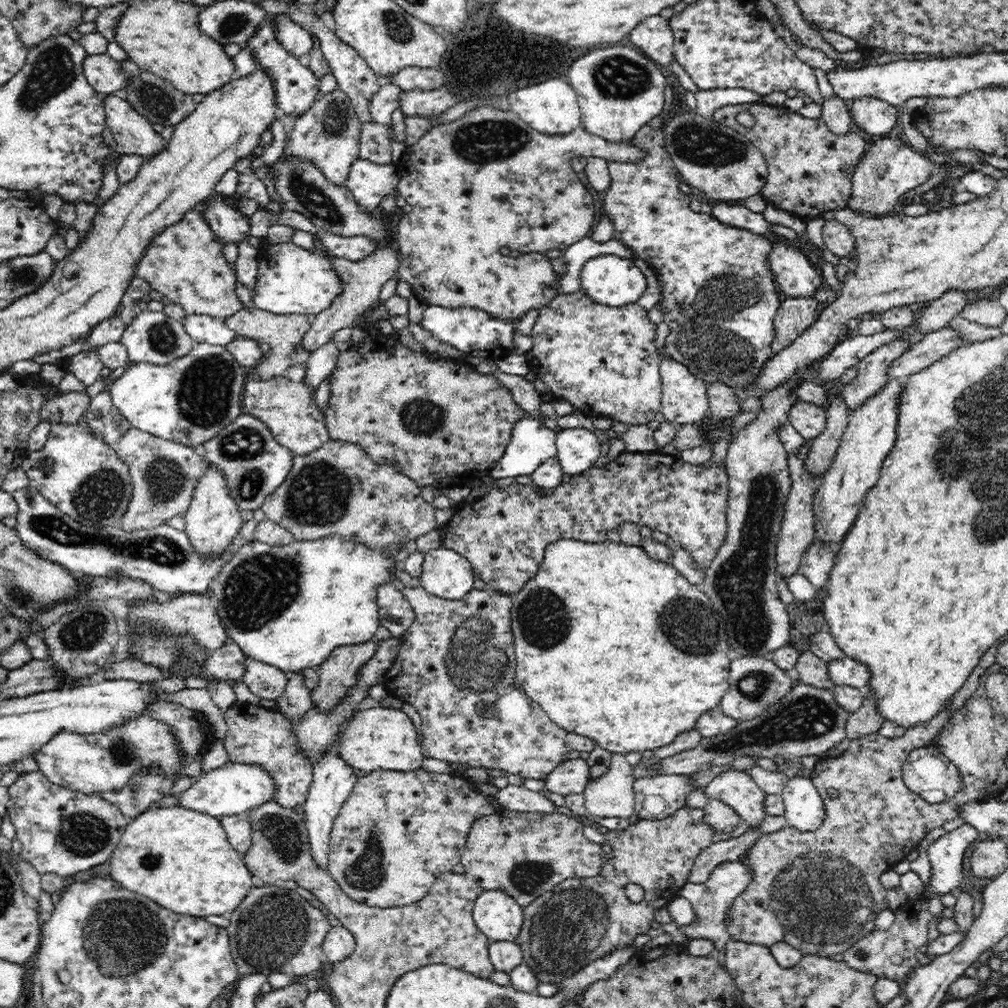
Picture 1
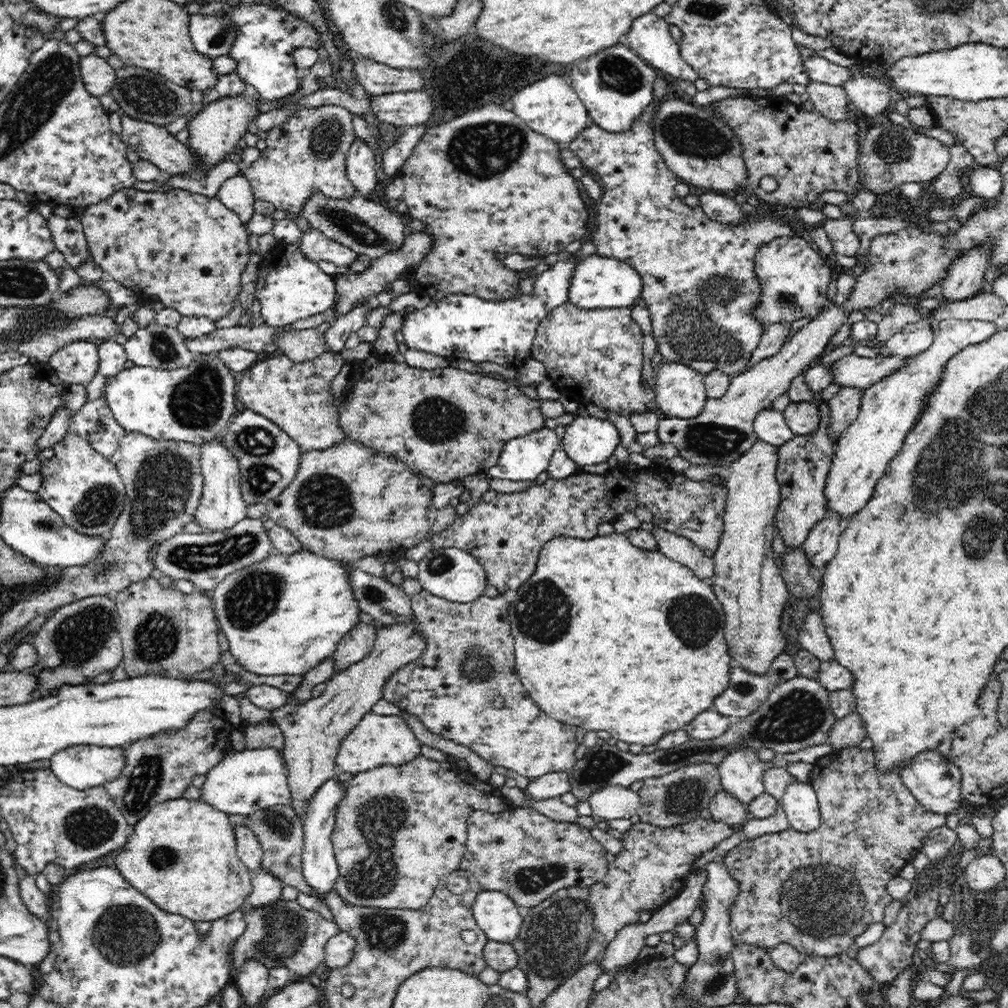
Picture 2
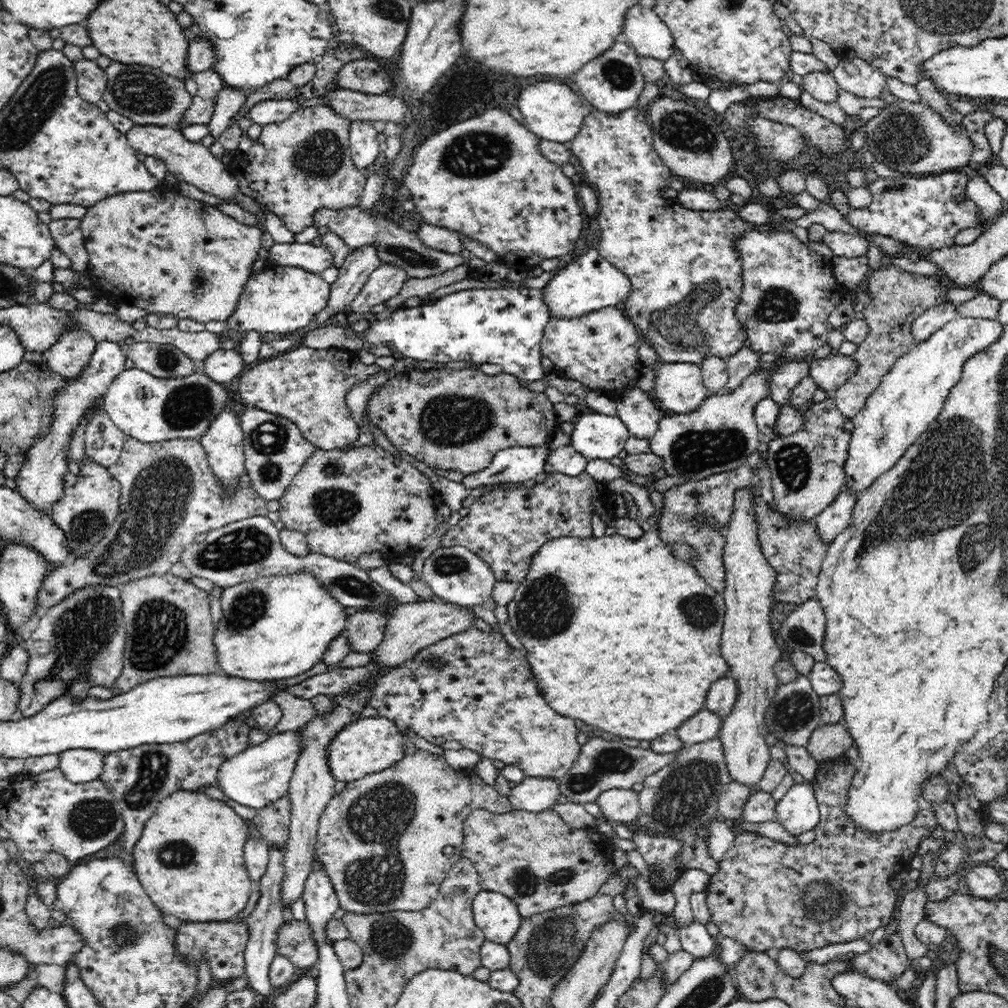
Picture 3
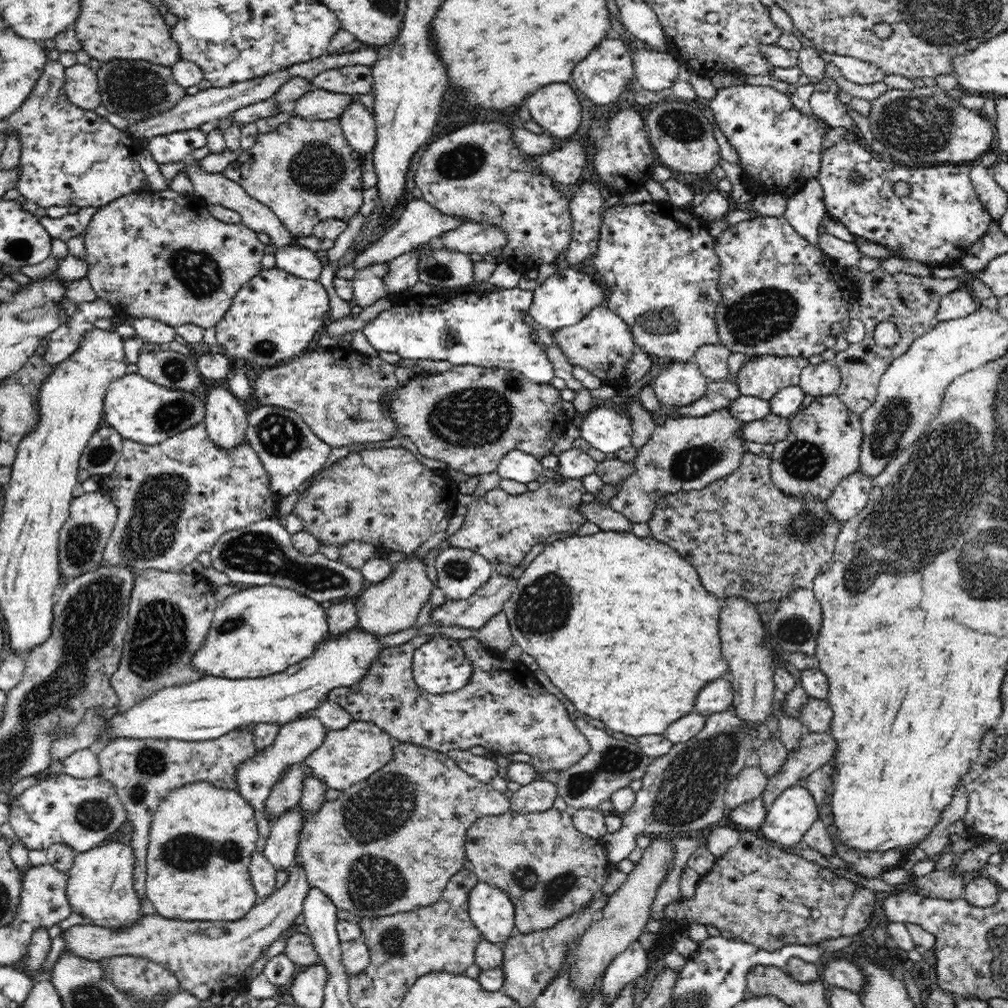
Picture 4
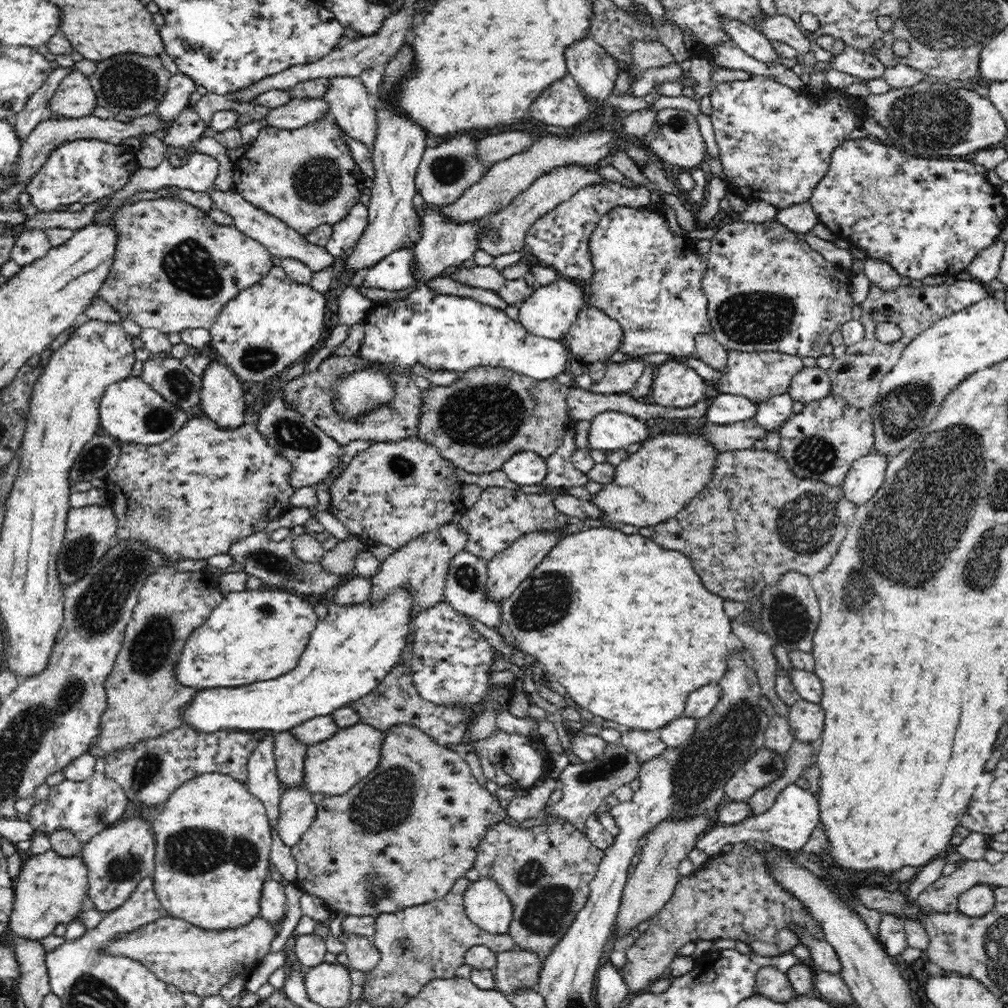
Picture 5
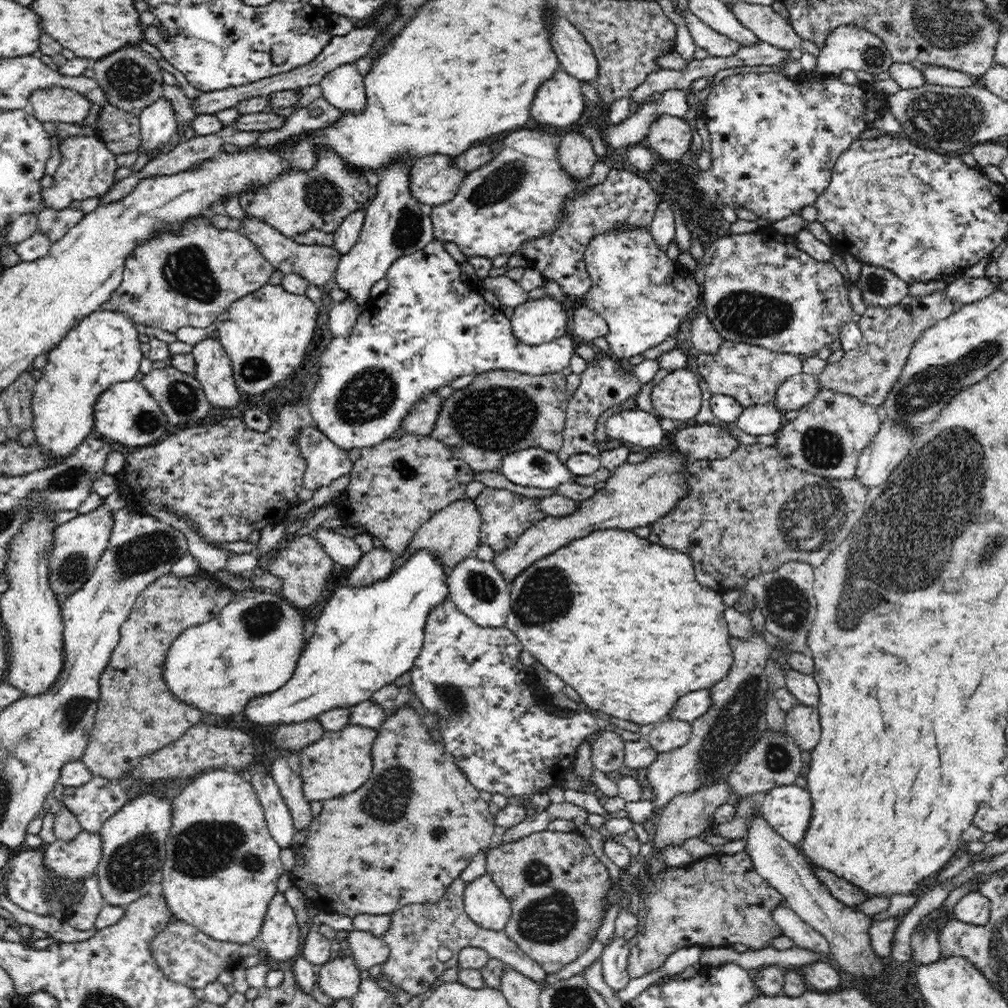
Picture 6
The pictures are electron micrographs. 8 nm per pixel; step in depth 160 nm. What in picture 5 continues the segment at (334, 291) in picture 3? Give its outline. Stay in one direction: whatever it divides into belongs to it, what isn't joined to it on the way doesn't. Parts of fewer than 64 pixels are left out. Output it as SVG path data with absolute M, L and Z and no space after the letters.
M608 130L588 132L588 134L578 134L578 136L574 134L568 137L558 137L553 134L542 137L532 144L528 151L514 154L510 158L491 165L486 176L475 185L467 188L456 202L446 206L437 206L436 211L442 213L446 219L456 221L456 223L488 218L498 210L508 206L511 200L528 189L535 180L538 180L543 174L553 171L554 168L571 164L588 166L588 164L600 162L612 150L623 146L619 138L620 136L614 138L614 132L608 132Z

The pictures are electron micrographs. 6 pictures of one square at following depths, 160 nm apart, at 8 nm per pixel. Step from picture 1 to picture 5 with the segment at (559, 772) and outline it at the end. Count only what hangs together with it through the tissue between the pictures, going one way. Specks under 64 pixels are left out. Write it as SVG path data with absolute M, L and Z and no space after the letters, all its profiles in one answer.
M551 777L538 781L526 796L516 796L505 803L508 820L522 823L525 820L540 817L541 810L549 804L550 794L556 790L556 781Z

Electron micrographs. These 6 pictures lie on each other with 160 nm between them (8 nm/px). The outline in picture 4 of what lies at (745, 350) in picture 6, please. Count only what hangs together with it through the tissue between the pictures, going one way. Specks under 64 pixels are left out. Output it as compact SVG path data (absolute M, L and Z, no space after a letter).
M755 356L740 368L734 382L742 395L770 401L783 388L799 386L806 366L806 358Z

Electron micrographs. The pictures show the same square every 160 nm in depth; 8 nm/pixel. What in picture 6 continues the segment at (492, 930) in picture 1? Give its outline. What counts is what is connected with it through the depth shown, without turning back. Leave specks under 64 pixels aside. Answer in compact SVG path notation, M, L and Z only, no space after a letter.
M488 874L467 884L463 903L467 915L485 929L505 930L511 917L510 901Z

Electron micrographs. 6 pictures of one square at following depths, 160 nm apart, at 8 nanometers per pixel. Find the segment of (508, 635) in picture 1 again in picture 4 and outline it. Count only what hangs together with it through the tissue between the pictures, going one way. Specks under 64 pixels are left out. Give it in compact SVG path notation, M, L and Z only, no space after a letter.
M422 633L404 644L380 650L380 654L369 664L364 675L356 683L332 687L328 692L328 700L345 708L352 715L353 720L374 722L397 742L424 746L426 749L441 753L450 752L450 750L468 750L471 746L478 746L478 744L490 750L504 752L504 756L507 755L506 752L526 752L532 756L529 766L533 772L538 770L540 774L552 768L566 770L588 754L590 743L574 721L568 717L564 703L550 692L546 692L546 688L542 688L536 682L534 674L526 672L522 663L518 661L510 664L504 651L489 649L478 638L457 640L457 644L464 649L465 656L468 656L472 664L469 679L460 688L444 691L441 694L424 690L415 682L411 670L412 654L414 650L430 640L432 636Z

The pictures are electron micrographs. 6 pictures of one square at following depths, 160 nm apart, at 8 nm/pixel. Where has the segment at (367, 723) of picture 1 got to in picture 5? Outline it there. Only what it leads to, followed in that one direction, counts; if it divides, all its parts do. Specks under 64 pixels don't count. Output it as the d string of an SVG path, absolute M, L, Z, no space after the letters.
M362 722L349 727L339 727L336 734L306 750L303 787L311 794L335 797L346 794L352 786L372 773L382 758L385 732Z

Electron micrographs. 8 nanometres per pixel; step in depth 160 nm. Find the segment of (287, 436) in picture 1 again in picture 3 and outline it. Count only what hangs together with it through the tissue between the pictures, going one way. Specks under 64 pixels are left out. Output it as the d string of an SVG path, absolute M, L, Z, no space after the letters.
M296 345L274 360L258 360L254 363L252 370L244 370L236 380L242 400L250 404L250 408L264 410L277 417L291 421L300 429L304 440L312 446L322 450L344 449L352 446L353 442L360 436L360 426L353 420L350 410L347 408L346 394L355 384L367 381L371 376L381 372L383 369L375 363L366 366L362 364L352 352L340 351L336 348L314 350Z

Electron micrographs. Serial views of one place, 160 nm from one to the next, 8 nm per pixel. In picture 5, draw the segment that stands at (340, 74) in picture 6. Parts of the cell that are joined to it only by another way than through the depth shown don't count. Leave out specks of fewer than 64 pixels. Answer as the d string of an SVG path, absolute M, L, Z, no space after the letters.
M332 77L329 80L328 90L322 97L328 103L332 118L350 137L362 142L364 145L375 142L378 126L376 109L372 108L370 94L366 91L360 77Z

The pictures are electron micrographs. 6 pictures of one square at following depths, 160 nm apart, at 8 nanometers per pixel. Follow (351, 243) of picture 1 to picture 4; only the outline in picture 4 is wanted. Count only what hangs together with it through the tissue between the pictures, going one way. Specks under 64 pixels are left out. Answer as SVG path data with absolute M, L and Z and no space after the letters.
M284 246L274 252L276 267L285 270L298 278L319 280L322 263L316 253L302 246Z

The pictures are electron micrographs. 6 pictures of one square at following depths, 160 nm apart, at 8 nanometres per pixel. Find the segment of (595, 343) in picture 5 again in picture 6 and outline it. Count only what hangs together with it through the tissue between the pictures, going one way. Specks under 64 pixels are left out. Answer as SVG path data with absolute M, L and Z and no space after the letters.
M586 305L574 310L571 337L576 344L593 344L600 337L607 337L607 322L595 310Z

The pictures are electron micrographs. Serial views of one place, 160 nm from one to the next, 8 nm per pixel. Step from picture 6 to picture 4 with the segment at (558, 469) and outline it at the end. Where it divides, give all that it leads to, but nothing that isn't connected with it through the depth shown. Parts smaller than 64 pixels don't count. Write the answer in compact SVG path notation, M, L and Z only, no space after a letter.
M510 450L501 456L496 472L502 479L515 480L519 483L536 481L544 470L540 458L521 450Z

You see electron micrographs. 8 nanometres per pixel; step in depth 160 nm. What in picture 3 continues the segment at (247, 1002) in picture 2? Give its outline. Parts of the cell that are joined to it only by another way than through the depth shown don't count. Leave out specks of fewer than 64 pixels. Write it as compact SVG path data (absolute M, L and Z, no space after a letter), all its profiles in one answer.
M270 849L269 864L267 865L266 874L263 878L256 882L256 889L260 891L261 898L255 909L246 918L248 923L249 940L246 944L244 957L245 957L245 970L244 976L247 977L249 982L247 988L252 989L258 995L268 996L270 990L273 989L272 983L269 979L269 969L275 957L277 957L277 950L273 940L275 939L276 930L284 923L282 918L281 907L282 902L282 880L284 880L284 858L286 851L278 851L278 849Z

